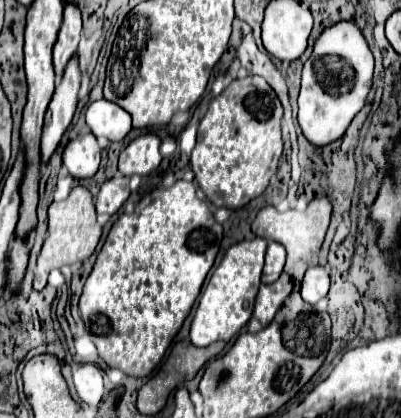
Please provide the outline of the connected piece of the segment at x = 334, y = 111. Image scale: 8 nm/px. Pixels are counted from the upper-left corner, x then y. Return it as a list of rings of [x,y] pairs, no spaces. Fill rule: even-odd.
[[[337,22],[323,30],[313,46],[311,58],[303,66],[299,92],[299,126],[305,138],[315,146],[327,146],[339,140],[351,120],[365,106],[373,84],[373,54],[361,30],[353,22]]]

